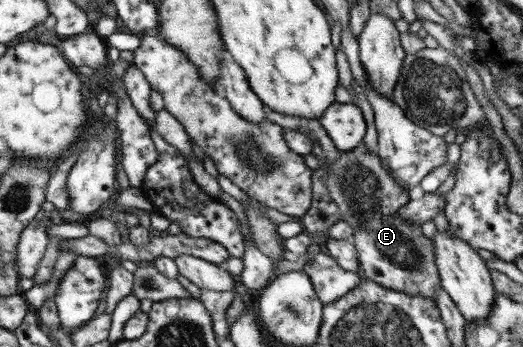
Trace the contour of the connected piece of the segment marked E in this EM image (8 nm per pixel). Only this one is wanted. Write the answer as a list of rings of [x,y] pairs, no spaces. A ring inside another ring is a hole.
[[[363,143],[358,148],[344,151],[341,158],[330,168],[326,168],[321,159],[313,153],[305,157],[306,163],[313,170],[328,170],[327,188],[343,214],[343,221],[355,228],[353,243],[359,253],[360,273],[365,280],[435,301],[435,290],[440,286],[437,268],[433,262],[433,246],[431,241],[423,237],[421,226],[407,223],[399,217],[399,209],[410,201],[409,190],[401,188],[386,173],[378,155],[367,153]]]

